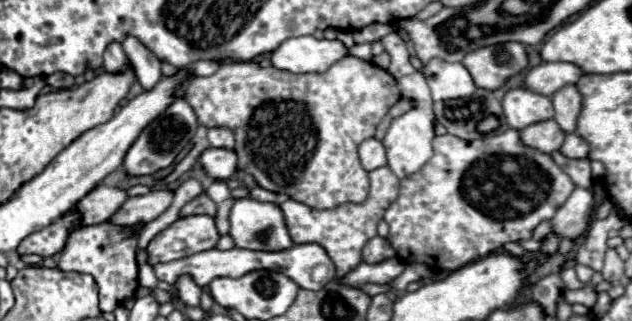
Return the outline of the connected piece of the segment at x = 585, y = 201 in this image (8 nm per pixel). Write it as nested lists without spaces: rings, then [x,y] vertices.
[[[575,188],[551,220],[555,234],[559,234],[561,238],[581,236],[589,224],[591,210],[593,210],[593,192],[587,188]]]

